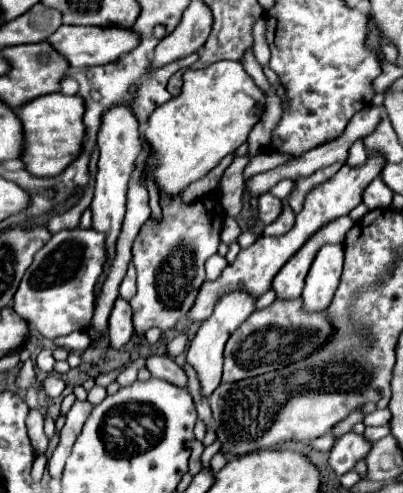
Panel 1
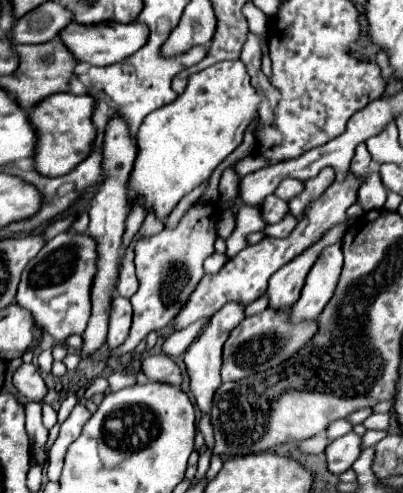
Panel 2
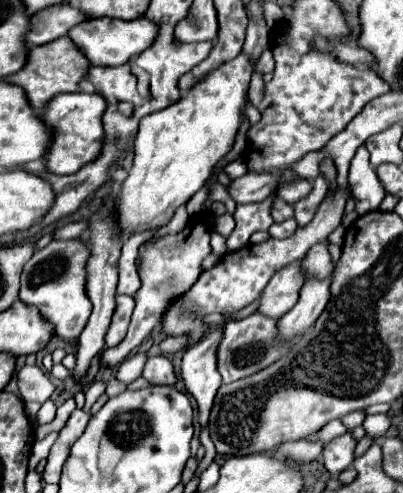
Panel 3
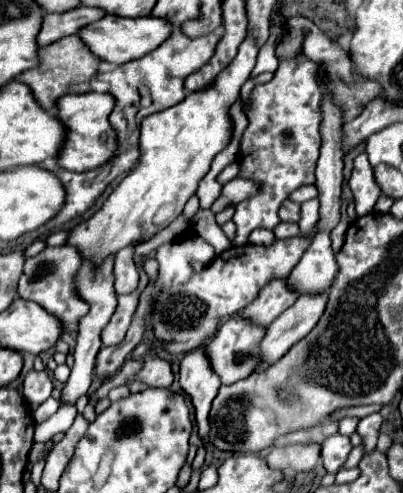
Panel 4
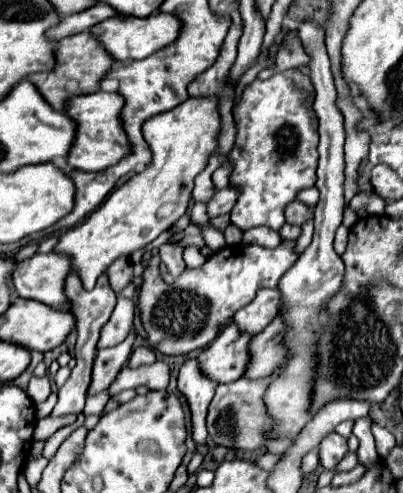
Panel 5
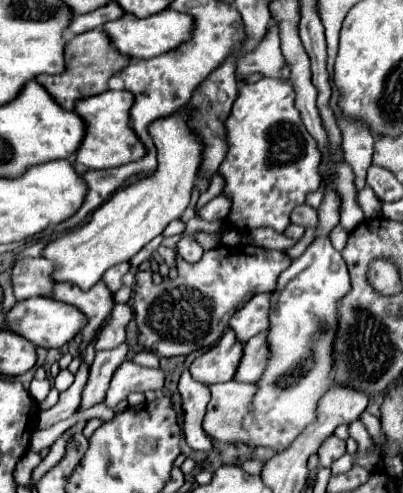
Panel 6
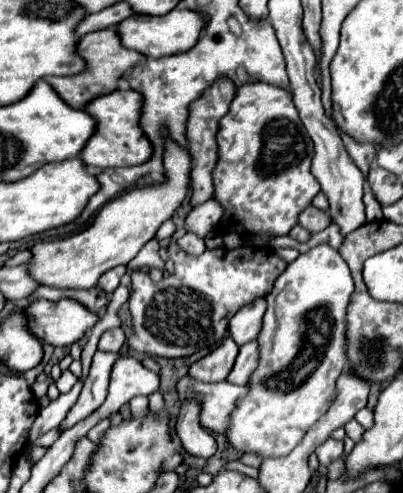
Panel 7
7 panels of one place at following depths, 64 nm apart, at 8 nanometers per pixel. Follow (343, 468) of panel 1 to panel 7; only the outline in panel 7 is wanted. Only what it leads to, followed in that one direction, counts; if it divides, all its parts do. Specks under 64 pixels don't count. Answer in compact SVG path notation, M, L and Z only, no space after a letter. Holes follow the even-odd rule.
M328 438L322 446L316 448L316 454L318 454L318 460L322 466L330 466L330 462L334 462L336 458L340 458L344 454L344 442Z

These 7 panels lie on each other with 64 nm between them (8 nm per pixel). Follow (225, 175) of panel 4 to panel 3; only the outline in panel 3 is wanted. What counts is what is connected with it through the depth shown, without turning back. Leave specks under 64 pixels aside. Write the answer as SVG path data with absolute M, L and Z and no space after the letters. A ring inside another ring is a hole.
M238 158L238 160L230 162L230 164L224 168L224 172L226 172L230 178L240 178L240 176L244 176L244 174L248 172L248 164L246 164L244 158Z

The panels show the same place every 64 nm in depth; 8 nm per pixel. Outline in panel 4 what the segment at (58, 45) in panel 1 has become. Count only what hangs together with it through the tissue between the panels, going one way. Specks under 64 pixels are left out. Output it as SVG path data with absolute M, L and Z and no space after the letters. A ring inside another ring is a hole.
M104 16L84 28L80 28L76 34L80 34L80 40L84 40L84 44L90 48L90 52L94 56L98 56L102 62L110 62L110 64L126 64L130 60L142 58L144 54L152 52L154 48L158 48L170 34L168 30L168 22L154 18L154 16L146 16L146 18L120 18L120 16Z

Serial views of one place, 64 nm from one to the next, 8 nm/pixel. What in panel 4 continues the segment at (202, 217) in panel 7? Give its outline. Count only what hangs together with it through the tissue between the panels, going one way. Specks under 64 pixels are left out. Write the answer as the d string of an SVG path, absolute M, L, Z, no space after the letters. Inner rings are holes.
M234 178L222 188L222 196L212 204L212 212L222 212L228 204L238 204L240 200L246 200L248 196L254 196L258 192L258 184L244 178Z

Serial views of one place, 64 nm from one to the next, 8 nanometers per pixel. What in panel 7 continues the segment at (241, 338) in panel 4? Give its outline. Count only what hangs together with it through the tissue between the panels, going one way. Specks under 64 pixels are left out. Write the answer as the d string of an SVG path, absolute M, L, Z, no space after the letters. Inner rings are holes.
M226 336L222 344L206 354L204 358L196 360L190 366L190 376L200 382L220 382L228 378L228 372L232 370L232 360L236 360L236 352L240 346L232 340L232 336Z

